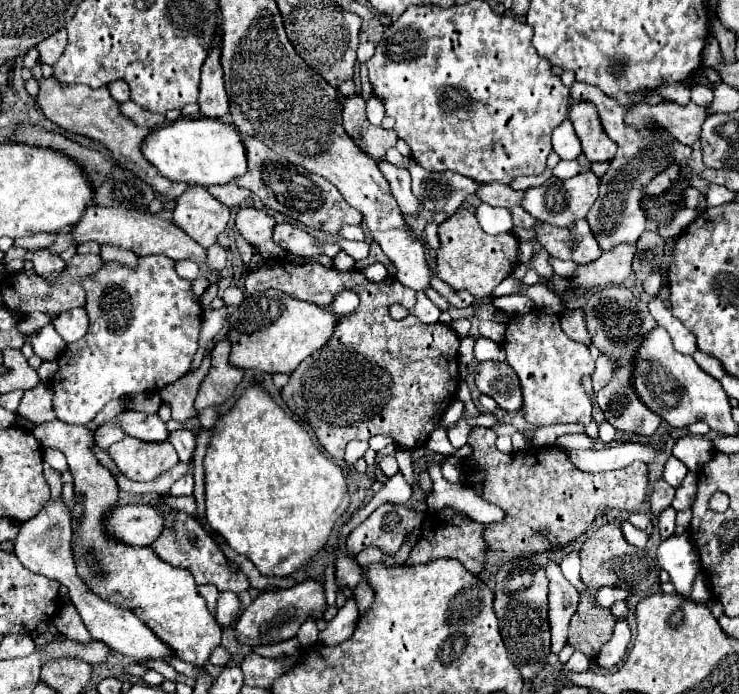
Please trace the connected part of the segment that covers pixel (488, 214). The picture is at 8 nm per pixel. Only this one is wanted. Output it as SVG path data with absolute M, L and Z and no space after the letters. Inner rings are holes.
M481 204L477 210L477 220L481 224L481 228L487 234L499 234L499 232L509 232L513 228L513 220L511 220L511 212L505 208L493 208L489 204Z

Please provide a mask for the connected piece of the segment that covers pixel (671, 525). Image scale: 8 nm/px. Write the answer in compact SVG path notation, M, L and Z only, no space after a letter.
M667 506L665 512L661 512L661 516L659 516L661 540L665 540L665 536L671 536L675 532L675 514L677 514L677 510L673 510L673 506Z

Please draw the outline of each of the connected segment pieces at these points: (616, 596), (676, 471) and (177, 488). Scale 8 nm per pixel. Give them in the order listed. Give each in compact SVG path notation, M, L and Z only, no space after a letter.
M603 586L603 588L597 588L593 592L593 604L599 608L611 608L611 604L615 604L617 600L623 600L625 596L627 596L625 590Z
M669 458L667 460L667 464L665 464L665 470L663 470L663 480L665 482L669 482L673 488L677 488L681 482L683 482L683 478L685 478L685 474L687 474L689 470L687 470L687 466L681 462L681 460L677 460L677 458Z
M189 470L183 478L179 478L173 486L171 486L171 496L191 496L193 494L193 470Z

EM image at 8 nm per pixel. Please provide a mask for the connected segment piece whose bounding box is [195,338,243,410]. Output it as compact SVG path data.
M227 338L219 340L211 352L211 370L199 386L199 394L195 400L195 410L203 410L207 406L219 406L227 398L231 398L235 386L243 378L243 370L229 364L231 342Z

